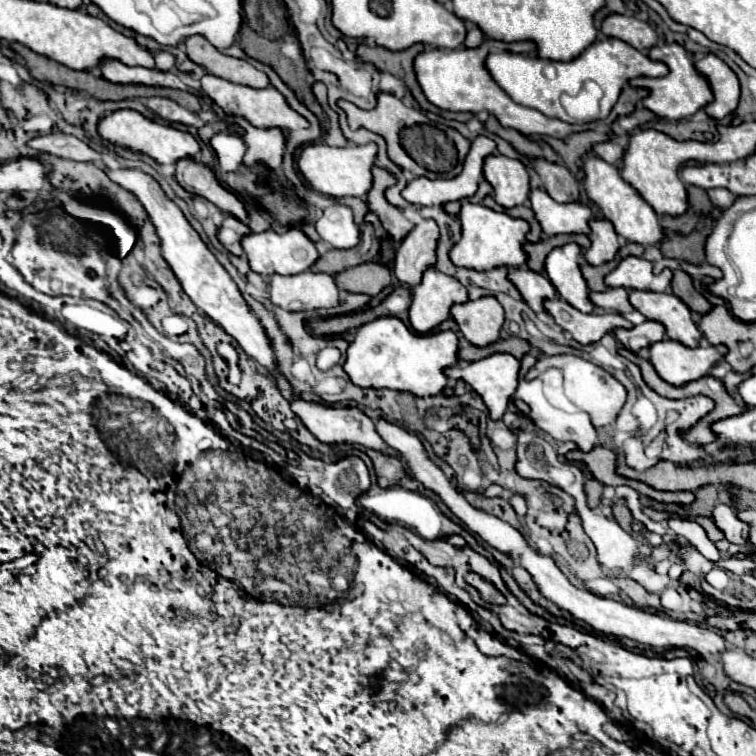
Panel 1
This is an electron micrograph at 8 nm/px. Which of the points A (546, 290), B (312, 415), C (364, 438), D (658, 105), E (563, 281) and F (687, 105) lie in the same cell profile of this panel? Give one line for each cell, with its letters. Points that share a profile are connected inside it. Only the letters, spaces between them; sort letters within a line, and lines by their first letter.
A
B C
D F
E

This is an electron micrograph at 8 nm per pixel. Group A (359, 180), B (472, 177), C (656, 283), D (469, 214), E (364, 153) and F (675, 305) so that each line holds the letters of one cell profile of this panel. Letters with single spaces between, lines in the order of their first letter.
A E
B
C
D
F

